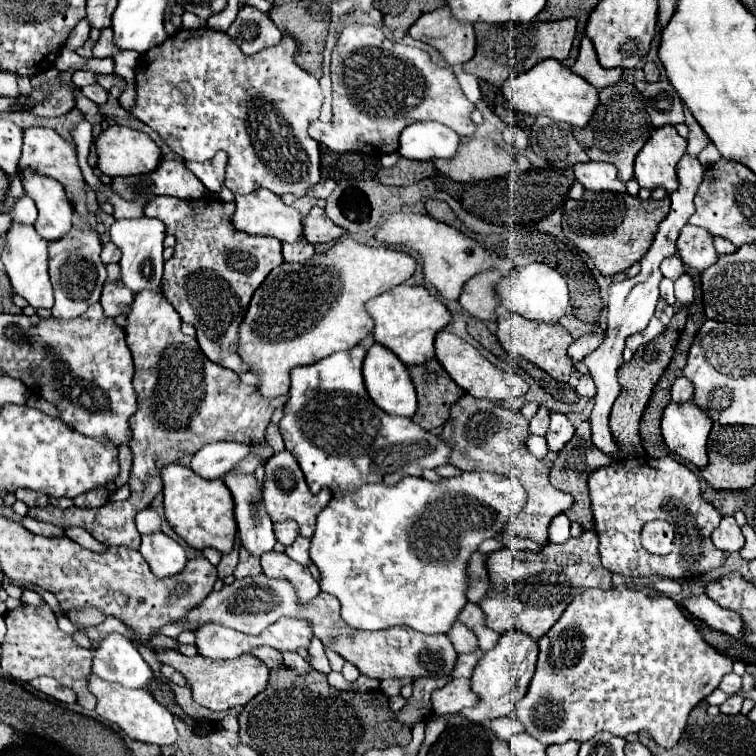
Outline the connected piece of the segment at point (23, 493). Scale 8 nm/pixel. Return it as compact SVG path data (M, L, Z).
M20 488L20 490L12 492L12 494L16 496L16 500L22 500L22 502L28 504L30 508L32 508L32 506L46 506L46 504L48 504L48 496L44 496L44 494L40 494L40 492L32 492L32 490Z

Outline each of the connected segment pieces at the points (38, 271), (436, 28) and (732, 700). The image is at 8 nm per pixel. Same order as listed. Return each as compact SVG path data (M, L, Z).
M12 220L12 226L6 232L6 248L2 250L2 264L16 294L26 298L26 302L32 308L52 308L54 294L48 278L48 242L36 234L32 224L20 224Z
M448 6L420 16L412 24L410 36L434 46L450 66L468 62L476 50L472 24L456 20Z
M734 694L734 696L730 696L730 698L720 706L720 712L722 712L722 714L738 714L740 708L742 708L742 702L744 702L744 698L738 696L738 694Z

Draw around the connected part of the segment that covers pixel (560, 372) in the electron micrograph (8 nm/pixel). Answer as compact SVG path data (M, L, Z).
M500 310L497 324L496 336L508 354L526 358L528 362L536 364L538 368L548 372L558 382L568 382L568 378L572 374L572 360L570 360L566 348L574 342L570 332L566 332L560 324L532 322L532 320L526 320L524 316L508 312L508 310Z

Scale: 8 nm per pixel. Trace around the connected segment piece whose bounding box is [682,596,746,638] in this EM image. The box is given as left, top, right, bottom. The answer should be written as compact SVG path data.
M690 596L682 604L692 616L702 620L710 628L714 628L718 632L724 632L724 634L730 634L734 638L742 638L744 636L744 630L746 630L744 620L736 612L718 606L708 596Z

